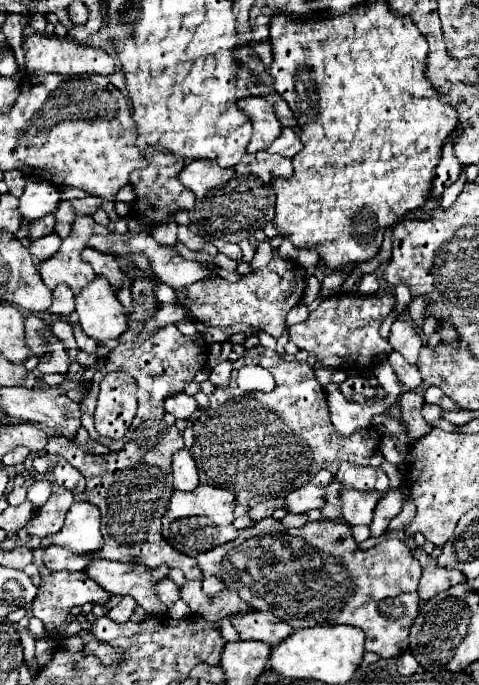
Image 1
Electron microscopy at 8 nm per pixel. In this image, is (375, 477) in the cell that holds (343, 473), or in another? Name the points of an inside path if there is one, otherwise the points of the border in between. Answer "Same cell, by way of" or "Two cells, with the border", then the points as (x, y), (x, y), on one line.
Same cell, by way of (359, 476)

